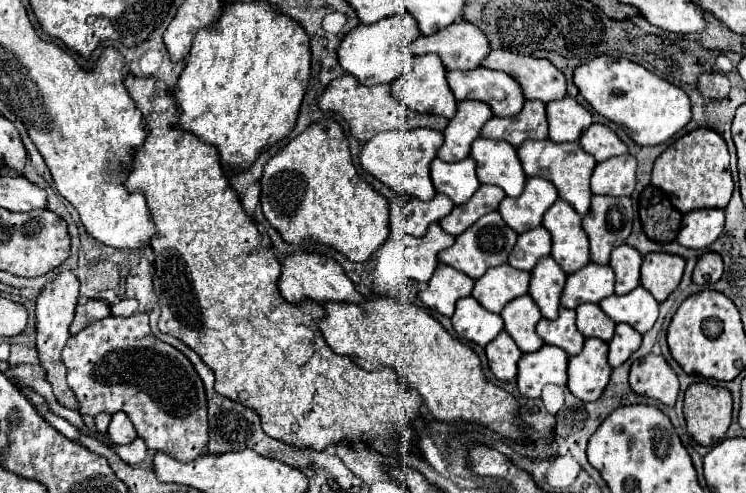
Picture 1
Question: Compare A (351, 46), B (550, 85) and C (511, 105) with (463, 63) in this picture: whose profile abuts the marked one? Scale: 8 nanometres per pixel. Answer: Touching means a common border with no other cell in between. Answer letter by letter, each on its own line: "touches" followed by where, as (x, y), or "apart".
A: touches (409, 43)
B: touches (484, 56)
C: touches (464, 70)

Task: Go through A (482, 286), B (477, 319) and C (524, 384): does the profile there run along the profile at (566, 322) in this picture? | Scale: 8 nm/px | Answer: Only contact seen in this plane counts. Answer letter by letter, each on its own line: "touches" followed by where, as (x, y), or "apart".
A: apart
B: apart
C: touches (558, 347)

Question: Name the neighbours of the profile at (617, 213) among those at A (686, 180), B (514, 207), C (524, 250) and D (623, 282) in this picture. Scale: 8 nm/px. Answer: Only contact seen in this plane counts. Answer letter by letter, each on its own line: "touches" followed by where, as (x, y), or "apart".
A: apart
B: apart
C: apart
D: touches (612, 250)

